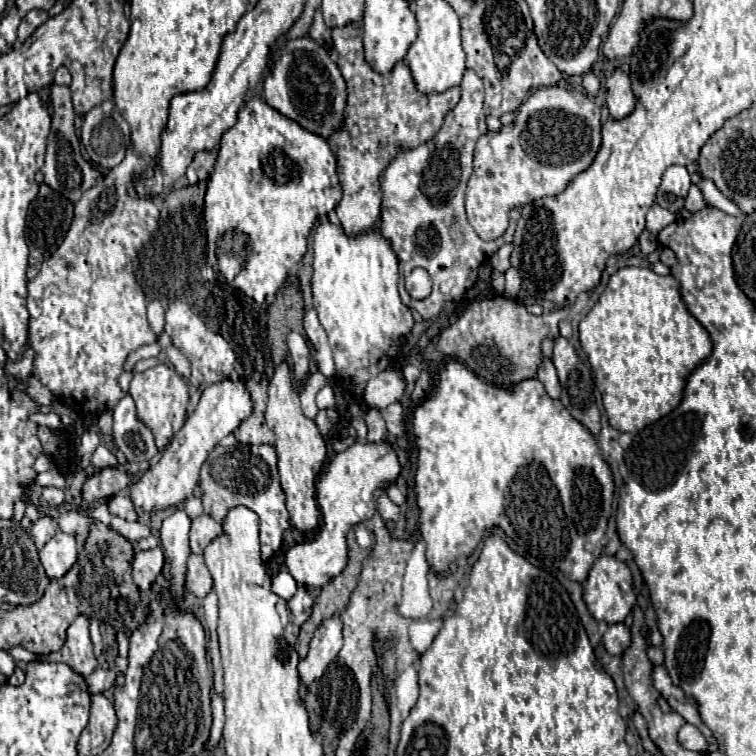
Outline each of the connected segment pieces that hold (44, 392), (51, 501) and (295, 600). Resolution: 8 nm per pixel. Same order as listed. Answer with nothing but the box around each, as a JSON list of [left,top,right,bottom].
[[28,376,52,406],[42,486,64,508],[288,588,314,626]]

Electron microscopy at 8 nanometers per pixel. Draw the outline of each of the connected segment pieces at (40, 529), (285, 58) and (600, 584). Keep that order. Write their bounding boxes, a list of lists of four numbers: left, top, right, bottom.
[[30,516,56,550],[264,36,346,138],[584,554,636,624]]

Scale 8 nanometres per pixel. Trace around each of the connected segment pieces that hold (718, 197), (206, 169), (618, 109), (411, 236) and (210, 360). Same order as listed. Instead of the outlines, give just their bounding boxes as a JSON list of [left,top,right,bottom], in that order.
[[698,177,743,217],[186,152,214,186],[606,68,634,118],[380,70,520,318],[164,302,236,386]]

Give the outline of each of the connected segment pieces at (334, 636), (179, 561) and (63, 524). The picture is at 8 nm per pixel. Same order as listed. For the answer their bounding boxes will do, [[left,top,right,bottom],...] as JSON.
[[298,614,342,686],[160,508,190,594],[54,512,92,536]]

